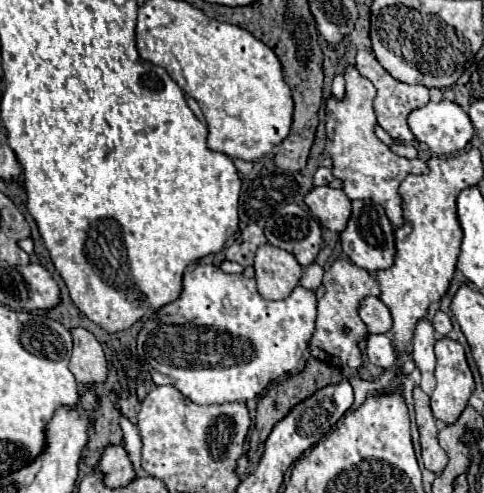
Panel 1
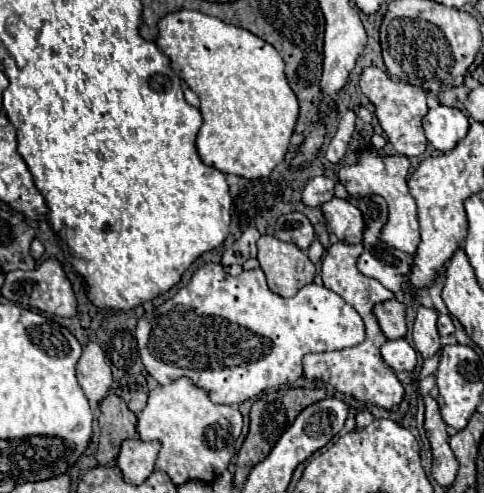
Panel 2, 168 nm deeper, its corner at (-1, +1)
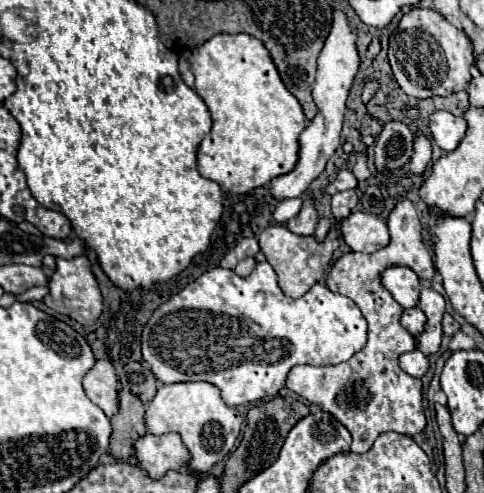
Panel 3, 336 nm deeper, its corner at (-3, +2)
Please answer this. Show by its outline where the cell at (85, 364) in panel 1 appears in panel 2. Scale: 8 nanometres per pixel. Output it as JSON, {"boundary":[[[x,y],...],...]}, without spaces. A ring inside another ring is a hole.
{"boundary":[[[88,342],[84,346],[76,374],[78,384],[90,400],[92,410],[98,414],[98,404],[108,396],[108,390],[112,386],[112,370],[106,364],[106,356],[96,342]]]}

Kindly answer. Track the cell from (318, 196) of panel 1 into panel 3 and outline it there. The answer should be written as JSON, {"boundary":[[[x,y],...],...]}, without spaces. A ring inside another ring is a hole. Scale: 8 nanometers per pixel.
{"boundary":[[[356,211],[346,219],[340,219],[340,233],[344,243],[352,251],[360,253],[374,253],[390,241],[386,223],[380,217],[364,211]]]}

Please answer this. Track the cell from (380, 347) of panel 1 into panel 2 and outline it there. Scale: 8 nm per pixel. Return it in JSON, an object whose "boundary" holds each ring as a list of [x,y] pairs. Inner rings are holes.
{"boundary":[[[398,338],[398,340],[388,340],[384,346],[382,346],[382,358],[386,360],[386,364],[390,368],[394,368],[396,372],[410,372],[414,370],[416,362],[418,362],[418,356],[416,356],[416,350],[404,340],[404,338]]]}

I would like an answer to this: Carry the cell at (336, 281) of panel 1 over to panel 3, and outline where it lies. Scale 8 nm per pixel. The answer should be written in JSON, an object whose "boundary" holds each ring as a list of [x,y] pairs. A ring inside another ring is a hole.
{"boundary":[[[410,199],[396,203],[396,209],[386,219],[390,229],[390,243],[374,253],[344,253],[330,267],[328,289],[350,297],[368,321],[368,341],[366,347],[354,353],[348,361],[340,365],[298,365],[290,371],[286,387],[302,395],[320,409],[332,413],[346,425],[352,435],[352,451],[366,453],[376,437],[384,431],[396,431],[402,435],[416,435],[424,429],[426,417],[422,409],[422,381],[404,373],[398,365],[398,355],[414,349],[414,337],[406,333],[400,325],[402,307],[390,297],[390,293],[380,283],[380,273],[386,265],[398,263],[416,271],[422,281],[432,281],[436,275],[432,257],[422,243],[422,223],[420,215]]]}

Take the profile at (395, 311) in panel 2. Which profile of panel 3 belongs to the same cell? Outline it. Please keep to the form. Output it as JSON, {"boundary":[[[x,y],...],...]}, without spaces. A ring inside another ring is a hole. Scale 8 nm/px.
{"boundary":[[[418,307],[404,309],[404,313],[402,313],[402,317],[400,317],[402,327],[404,327],[410,335],[414,335],[414,337],[416,337],[418,333],[422,333],[424,321],[426,321],[426,317],[424,317],[424,313],[422,313]]]}

